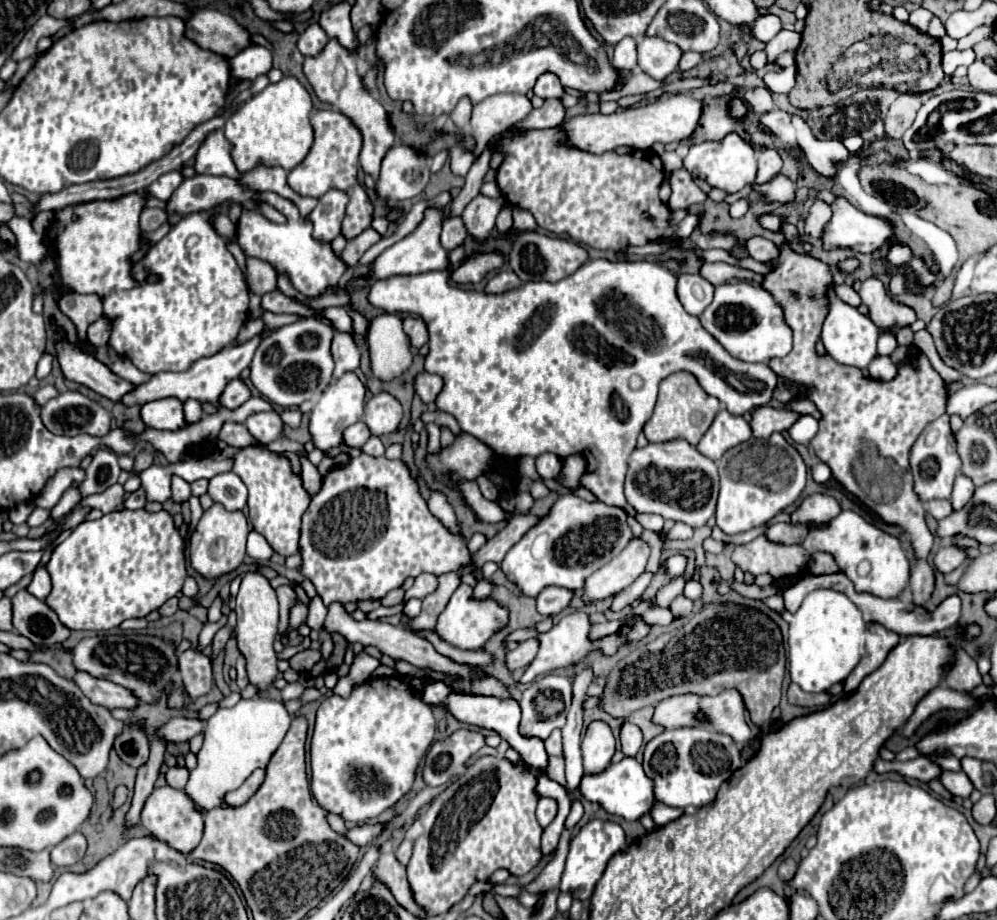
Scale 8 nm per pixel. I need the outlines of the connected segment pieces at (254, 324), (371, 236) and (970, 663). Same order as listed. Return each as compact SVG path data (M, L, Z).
M263 317L253 319L253 321L247 321L247 323L243 325L243 329L241 329L239 337L235 339L235 343L241 343L241 341L245 341L245 339L251 339L251 337L253 337L253 335L257 335L261 329L263 329Z
M369 227L369 229L365 229L359 237L347 241L347 247L345 247L343 255L341 255L343 263L345 263L345 265L355 265L355 263L359 261L359 257L361 257L373 243L377 243L379 239L381 239L381 235Z
M957 651L957 659L951 667L951 671L945 675L943 683L949 689L961 691L961 693L971 693L975 687L981 685L981 673L977 669L977 663L963 651Z

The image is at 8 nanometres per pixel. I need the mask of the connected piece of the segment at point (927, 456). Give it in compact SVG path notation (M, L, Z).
M941 415L939 419L935 419L919 435L911 451L911 471L915 477L915 493L921 497L921 501L951 499L953 481L961 471L961 457L955 449L955 437L949 427L949 415Z

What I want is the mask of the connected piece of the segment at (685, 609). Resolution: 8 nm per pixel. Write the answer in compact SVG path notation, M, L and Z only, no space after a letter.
M679 595L679 597L671 603L669 609L673 611L673 617L685 617L685 615L689 615L689 613L693 611L693 601L687 599L687 597L683 597L683 595Z

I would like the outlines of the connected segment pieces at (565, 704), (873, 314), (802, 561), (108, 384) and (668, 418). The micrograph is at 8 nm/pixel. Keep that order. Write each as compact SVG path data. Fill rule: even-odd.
M545 675L525 689L519 705L521 705L519 733L523 737L537 737L545 741L553 733L553 729L563 729L565 725L565 717L571 707L571 681L561 675Z
M869 277L867 281L863 281L859 297L869 307L871 321L881 329L895 325L911 325L917 319L911 307L893 301L891 293L879 277Z
M765 535L753 539L751 543L739 545L733 551L733 563L737 567L741 567L743 571L749 571L751 575L761 575L761 573L769 573L771 577L781 577L781 575L793 575L793 571L803 571L807 567L809 561L809 553L805 551L805 547L801 545L777 545L765 539Z
M57 333L57 355L63 375L69 381L81 383L93 389L97 395L111 399L113 403L121 401L123 395L137 389L137 385L117 377L109 367L105 367L93 355L85 355L79 347L67 343L61 333Z
M677 371L677 373L669 375L667 379L661 381L657 407L655 407L651 419L645 423L643 433L653 443L661 443L661 441L669 441L669 439L683 437L689 443L697 445L699 439L709 429L709 425L713 423L719 407L721 407L719 399L707 395L705 389L699 385L699 381L697 381L695 375L691 375L687 371Z

